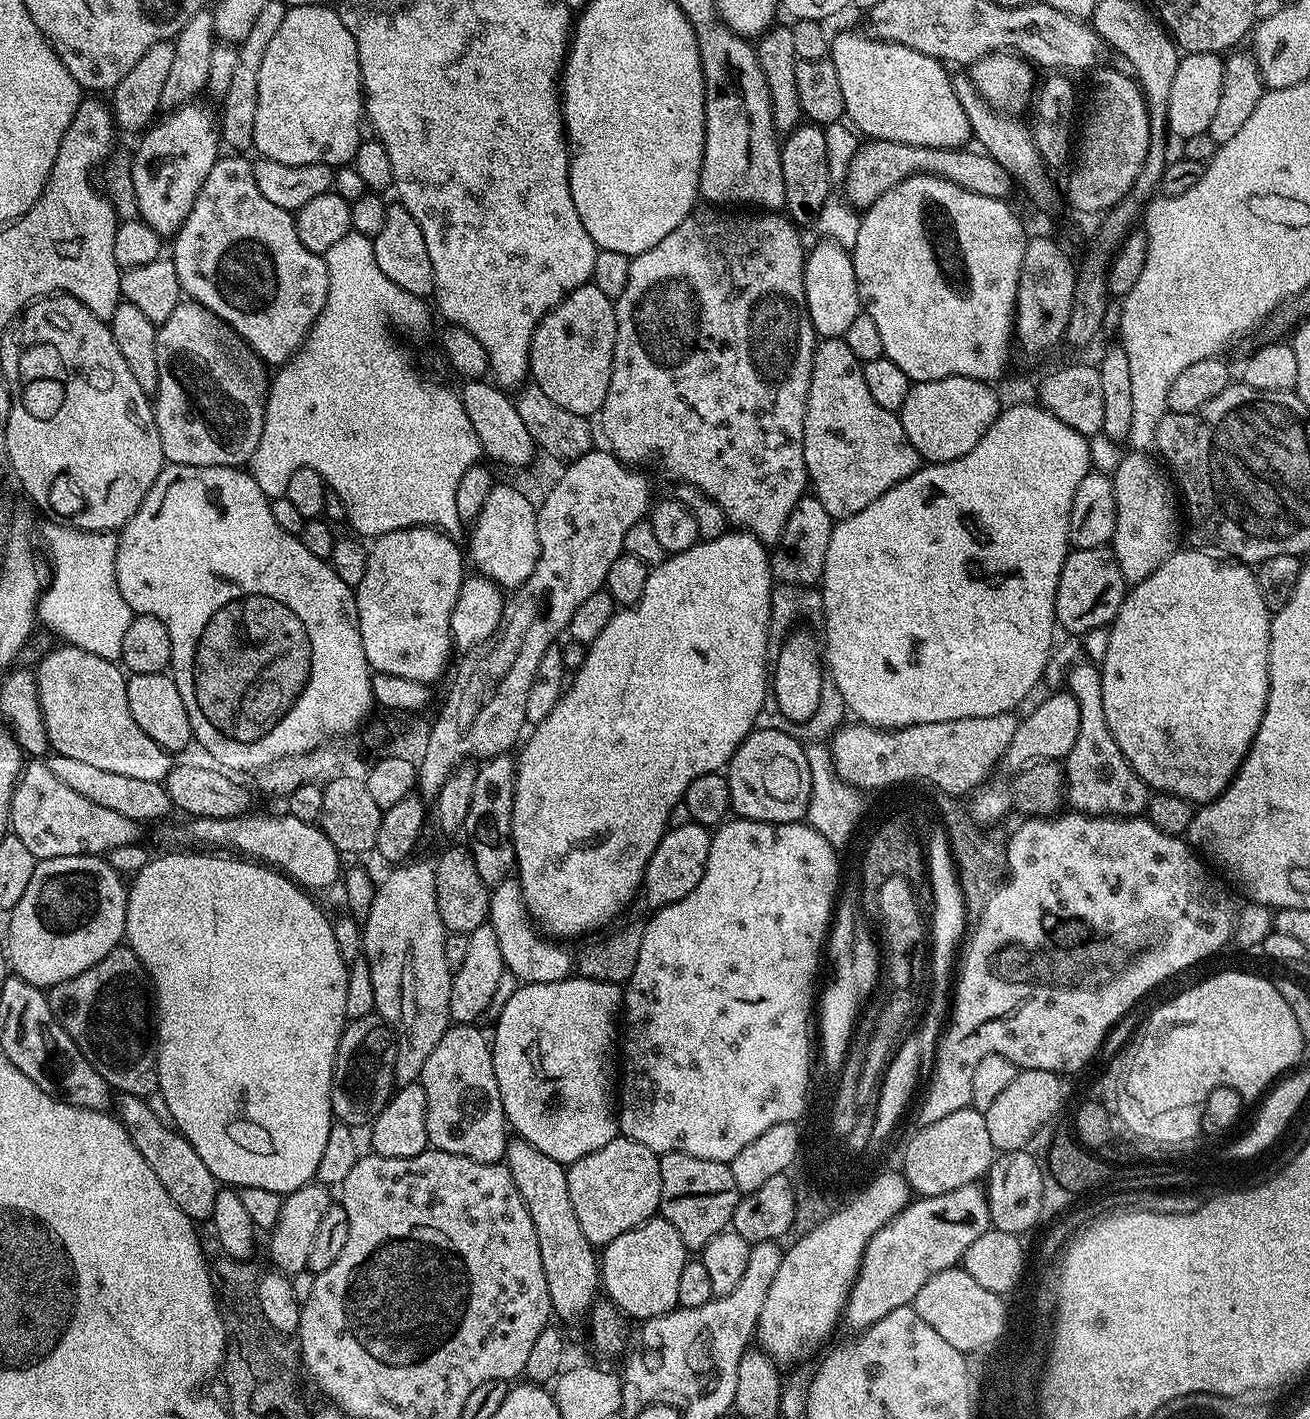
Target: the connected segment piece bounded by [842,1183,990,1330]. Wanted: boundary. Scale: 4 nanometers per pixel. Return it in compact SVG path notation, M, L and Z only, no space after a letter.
M979 1183L967 1184L946 1194L913 1199L889 1224L882 1226L882 1230L878 1230L874 1238L868 1240L856 1281L848 1295L848 1303L844 1305L843 1323L848 1323L855 1330L863 1330L886 1318L890 1310L909 1307L915 1301L918 1290L926 1286L929 1278L947 1268L957 1267L970 1248L970 1242L989 1231L989 1228L988 1197Z

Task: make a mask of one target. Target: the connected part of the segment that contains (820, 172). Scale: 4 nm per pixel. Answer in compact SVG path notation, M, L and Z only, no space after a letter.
M811 122L801 123L793 128L783 141L780 149L780 161L782 162L782 178L786 186L784 208L787 215L797 225L811 225L822 210L822 206L828 203L830 199L828 187L834 183L834 177L826 158L824 128Z

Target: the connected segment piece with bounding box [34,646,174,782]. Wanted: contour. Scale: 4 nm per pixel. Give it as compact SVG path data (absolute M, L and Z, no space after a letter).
M59 646L48 652L34 668L36 690L42 718L48 735L48 747L57 756L75 758L97 770L110 770L110 774L126 774L126 778L142 778L145 782L164 782L174 765L173 753L166 751L154 738L142 734L142 726L130 714L126 698L126 672L117 661L90 654L81 648Z

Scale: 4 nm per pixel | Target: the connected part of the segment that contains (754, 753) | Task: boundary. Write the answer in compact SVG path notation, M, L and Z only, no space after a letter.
M781 727L753 729L735 751L726 769L729 784L730 809L735 817L743 820L762 821L767 824L799 823L807 817L811 776L803 743L784 732Z

